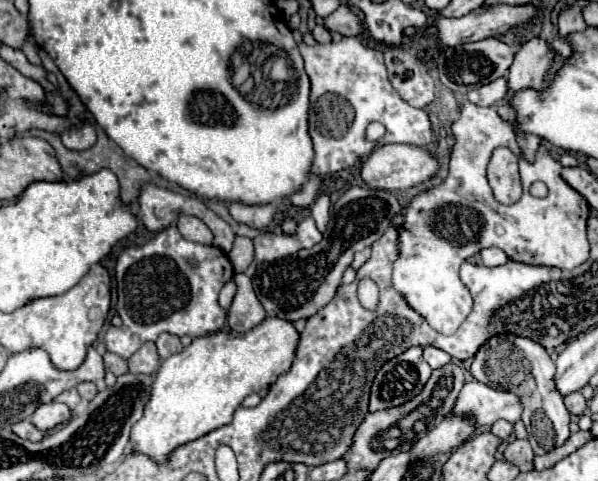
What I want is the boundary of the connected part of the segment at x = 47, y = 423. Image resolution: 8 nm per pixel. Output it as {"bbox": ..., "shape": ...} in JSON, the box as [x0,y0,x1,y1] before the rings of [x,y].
{"bbox":[30,401,70,431],"shape":[[[52,401],[52,403],[46,403],[46,405],[40,405],[30,421],[40,429],[40,431],[50,431],[54,429],[56,425],[60,423],[66,423],[70,419],[70,409],[68,405],[64,403],[58,403],[58,401]]]}

